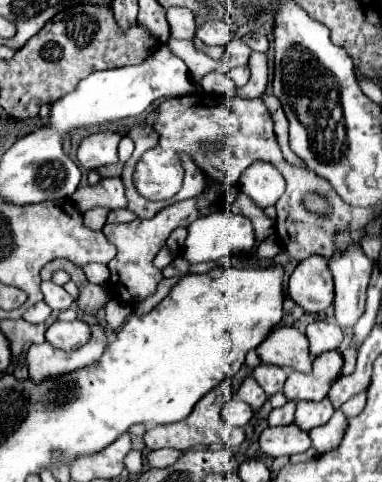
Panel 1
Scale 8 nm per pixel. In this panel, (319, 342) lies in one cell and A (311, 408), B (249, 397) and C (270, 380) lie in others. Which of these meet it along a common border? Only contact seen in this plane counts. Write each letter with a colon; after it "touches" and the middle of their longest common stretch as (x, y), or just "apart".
A: apart
B: apart
C: apart

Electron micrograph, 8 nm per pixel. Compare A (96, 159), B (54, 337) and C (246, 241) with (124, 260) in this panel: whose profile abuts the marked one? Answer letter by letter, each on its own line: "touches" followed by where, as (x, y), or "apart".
A: apart
B: apart
C: touches (199, 217)

